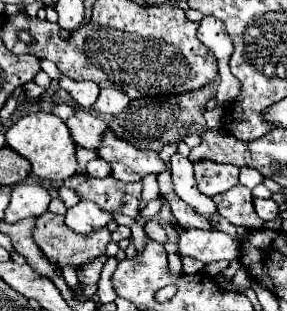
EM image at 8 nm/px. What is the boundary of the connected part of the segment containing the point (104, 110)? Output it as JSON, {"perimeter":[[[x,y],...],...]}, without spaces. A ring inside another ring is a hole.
{"perimeter":[[[102,89],[98,101],[94,103],[94,111],[102,115],[116,115],[122,113],[130,103],[130,97],[118,89]]]}

